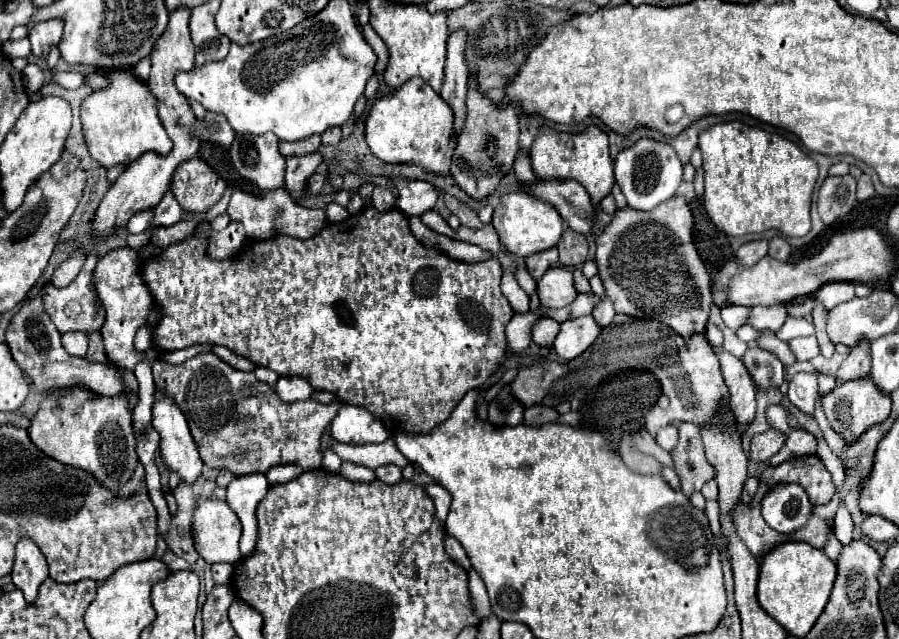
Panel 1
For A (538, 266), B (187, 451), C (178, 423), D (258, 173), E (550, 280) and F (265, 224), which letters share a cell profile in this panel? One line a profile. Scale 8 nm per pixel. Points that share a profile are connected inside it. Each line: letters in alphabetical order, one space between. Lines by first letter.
A
B C
D
E
F

